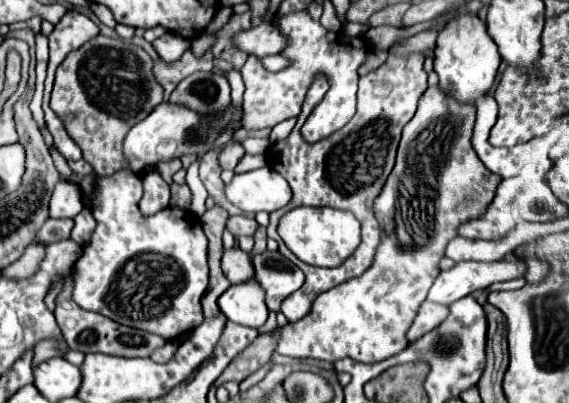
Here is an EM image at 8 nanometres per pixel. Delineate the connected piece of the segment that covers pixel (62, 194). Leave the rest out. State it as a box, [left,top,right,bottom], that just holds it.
[50,181,82,217]

